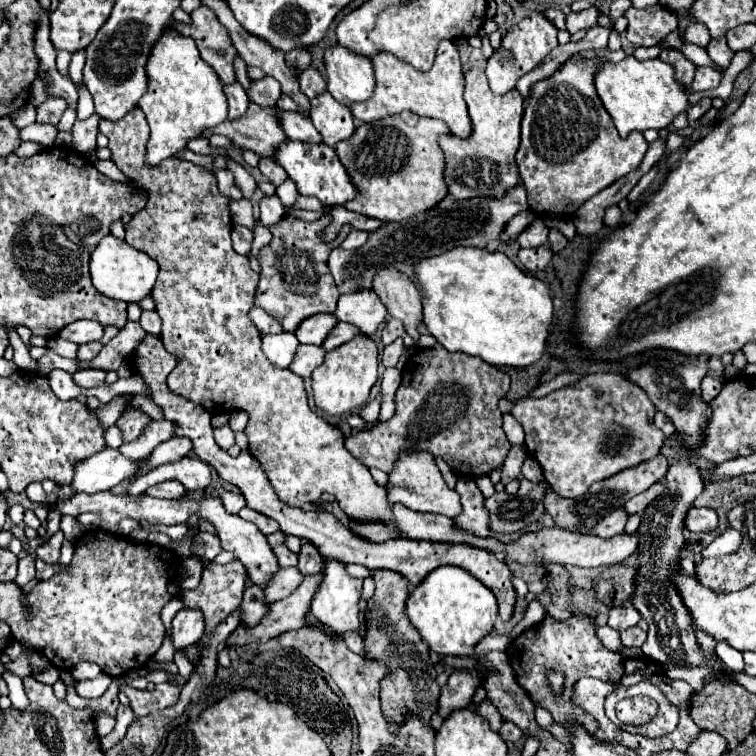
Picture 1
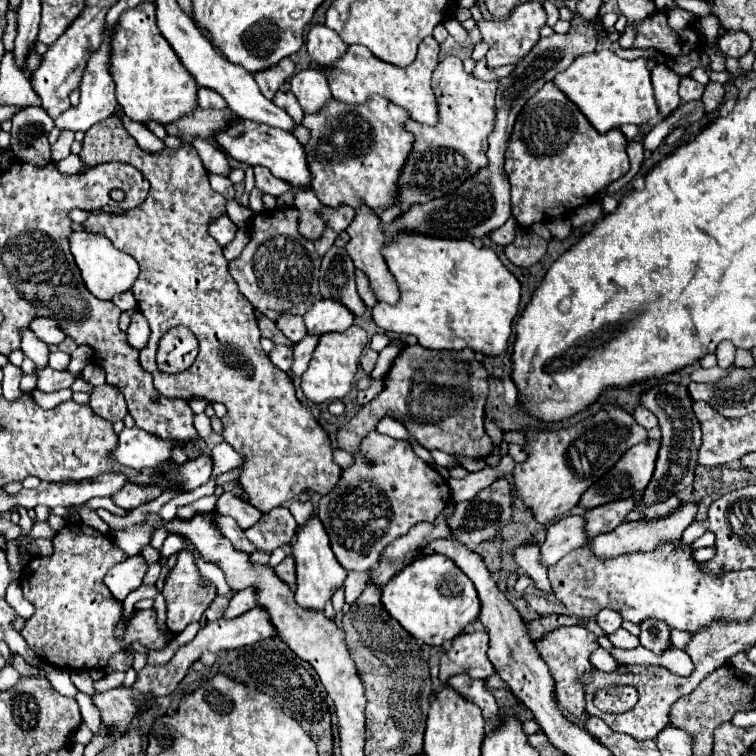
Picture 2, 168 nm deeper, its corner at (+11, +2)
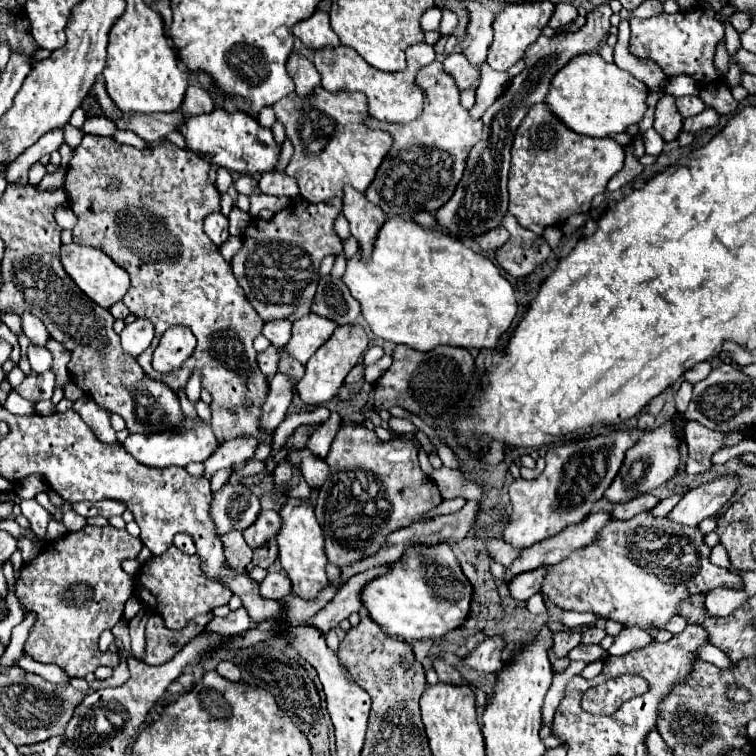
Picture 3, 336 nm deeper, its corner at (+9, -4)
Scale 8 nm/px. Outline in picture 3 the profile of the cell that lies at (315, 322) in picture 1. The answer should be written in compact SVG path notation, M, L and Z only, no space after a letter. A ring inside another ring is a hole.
M265 322L261 332L275 348L283 348L291 340L291 322Z

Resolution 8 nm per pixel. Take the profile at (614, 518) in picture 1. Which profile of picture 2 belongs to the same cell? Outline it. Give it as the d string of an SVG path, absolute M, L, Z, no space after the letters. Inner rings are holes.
M567 514L549 526L547 538L541 546L541 560L545 566L553 566L573 548L585 544L587 544L585 520L579 514Z

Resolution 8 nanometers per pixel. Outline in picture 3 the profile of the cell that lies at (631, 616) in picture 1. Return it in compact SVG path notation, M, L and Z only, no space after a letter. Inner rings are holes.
M587 628L585 632L583 632L583 638L581 638L581 646L585 646L585 644L597 644L597 642L601 642L605 638L605 630L601 630L601 628Z

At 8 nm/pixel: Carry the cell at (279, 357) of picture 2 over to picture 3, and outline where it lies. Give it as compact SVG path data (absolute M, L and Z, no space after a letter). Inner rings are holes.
M269 346L265 352L259 352L259 354L257 354L259 370L261 370L267 378L273 378L273 374L277 372L277 362L279 362L279 352L277 352L275 346Z

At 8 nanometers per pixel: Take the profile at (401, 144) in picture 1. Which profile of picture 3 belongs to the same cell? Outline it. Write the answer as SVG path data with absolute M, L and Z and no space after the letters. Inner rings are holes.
M315 86L309 96L297 96L291 92L287 98L281 98L275 106L277 122L285 126L285 134L293 144L293 158L285 172L299 182L301 196L307 202L325 202L333 196L343 196L343 184L351 184L355 190L365 192L375 178L375 170L379 162L383 162L383 154L391 148L391 136L381 130L371 130L363 126L363 118L367 116L367 98L361 92L327 92L321 86Z

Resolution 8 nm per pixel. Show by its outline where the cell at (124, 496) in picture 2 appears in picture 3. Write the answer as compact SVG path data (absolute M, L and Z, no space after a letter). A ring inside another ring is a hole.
M75 502L71 506L77 514L81 514L85 518L89 518L89 516L105 516L105 518L121 516L127 510L127 506L123 506L121 502Z

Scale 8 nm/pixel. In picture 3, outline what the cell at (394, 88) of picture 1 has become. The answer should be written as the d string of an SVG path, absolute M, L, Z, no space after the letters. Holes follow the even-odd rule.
M419 42L405 50L407 54L407 68L403 72L379 72L371 68L355 50L347 46L325 46L321 50L315 50L313 64L317 72L321 74L321 86L329 92L363 92L367 96L367 110L369 116L377 120L387 122L411 122L415 116L419 116L419 110L423 110L423 94L415 84L415 74L427 64L435 60L433 46Z

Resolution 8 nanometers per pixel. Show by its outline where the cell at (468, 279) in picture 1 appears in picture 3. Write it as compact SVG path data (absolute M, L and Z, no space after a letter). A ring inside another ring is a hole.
M391 216L383 222L367 260L363 260L361 250L347 258L347 270L341 280L351 296L361 304L361 314L377 338L407 344L421 352L445 344L461 348L495 348L517 314L513 286L501 276L499 268L489 258L475 254L461 240L443 234L437 228L423 228L411 218L401 216Z

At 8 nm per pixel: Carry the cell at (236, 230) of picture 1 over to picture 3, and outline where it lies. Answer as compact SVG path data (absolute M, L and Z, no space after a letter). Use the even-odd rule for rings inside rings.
M221 212L209 214L209 216L205 218L205 234L207 234L217 246L221 246L221 244L229 238L229 222L227 222L227 218L225 218Z

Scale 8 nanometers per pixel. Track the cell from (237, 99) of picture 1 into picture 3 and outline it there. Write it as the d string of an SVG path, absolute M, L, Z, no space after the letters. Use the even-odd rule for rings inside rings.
M191 82L183 96L181 112L187 116L197 116L197 114L209 114L213 108L215 108L215 104L211 102L211 96L201 86Z

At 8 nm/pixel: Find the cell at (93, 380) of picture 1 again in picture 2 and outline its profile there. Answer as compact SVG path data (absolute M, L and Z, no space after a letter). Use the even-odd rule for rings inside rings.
M45 368L41 374L37 374L37 378L39 378L37 388L43 392L57 392L63 388L71 388L71 384L77 380L77 376L71 374L69 370L57 372L53 368Z

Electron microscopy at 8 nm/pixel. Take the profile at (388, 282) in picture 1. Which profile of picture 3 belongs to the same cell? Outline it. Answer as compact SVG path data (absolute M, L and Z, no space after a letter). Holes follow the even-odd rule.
M345 186L343 188L343 216L349 220L349 228L351 234L357 238L363 256L367 258L371 254L371 246L377 238L379 226L383 226L383 222L387 220L387 216L383 214L383 210L379 210L379 206L371 204L365 194L357 192L353 186Z

